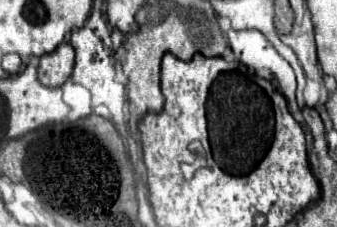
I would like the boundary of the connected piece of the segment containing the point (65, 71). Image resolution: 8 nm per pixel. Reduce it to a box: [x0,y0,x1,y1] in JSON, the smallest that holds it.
[39,43,75,87]

